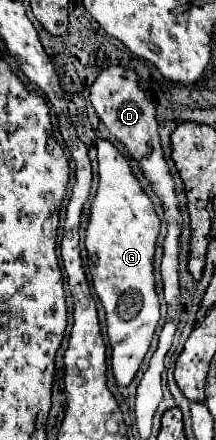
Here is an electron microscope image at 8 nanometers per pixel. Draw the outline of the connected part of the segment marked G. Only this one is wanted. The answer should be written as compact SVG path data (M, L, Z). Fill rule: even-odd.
M97 141L99 187L91 205L85 231L87 255L93 257L93 287L107 313L107 335L113 347L111 363L119 387L127 387L137 375L159 325L159 297L155 293L153 257L161 221L155 205L133 175L129 161L109 141Z

